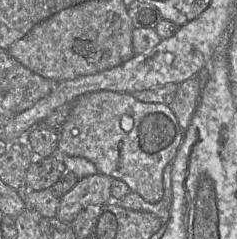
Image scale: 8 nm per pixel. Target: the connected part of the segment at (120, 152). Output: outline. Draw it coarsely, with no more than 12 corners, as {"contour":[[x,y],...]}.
{"contour":[[129,93],[73,102],[56,154],[88,159],[150,203],[184,131]]}

